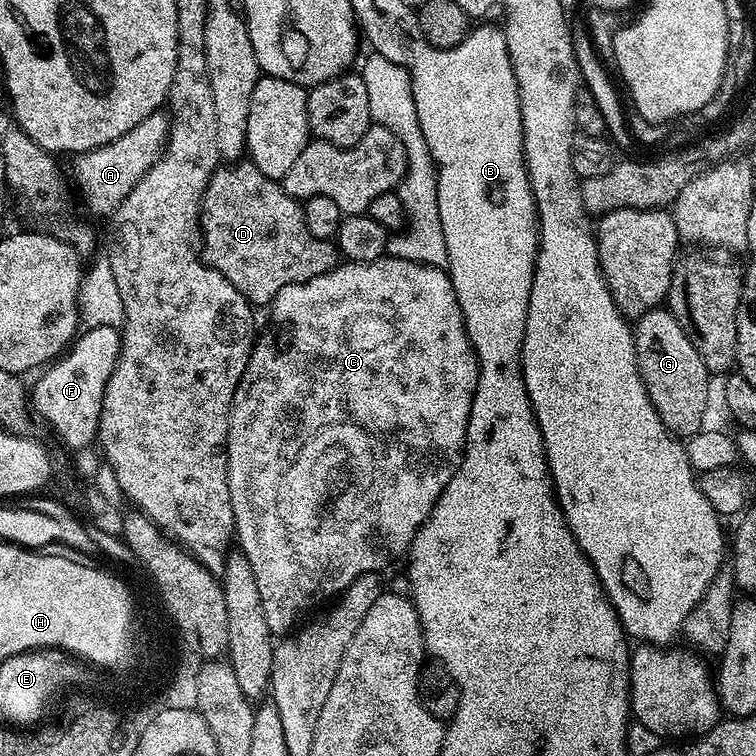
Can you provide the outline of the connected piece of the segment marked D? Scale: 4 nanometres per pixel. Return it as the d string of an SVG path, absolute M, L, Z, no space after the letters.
M241 158L235 162L228 162L223 166L217 167L215 174L210 178L200 203L200 234L202 237L202 259L204 263L209 268L218 270L218 274L222 274L226 278L226 282L230 282L230 286L234 286L234 290L238 290L238 294L246 297L249 304L253 306L259 306L259 304L264 304L264 306L271 305L273 298L278 294L278 290L282 290L282 286L301 284L310 278L318 278L322 274L331 271L338 263L337 245L332 240L314 238L314 234L310 234L309 228L306 227L303 203L290 194L286 194L281 181L272 180L266 174L262 174L262 170L258 170L258 166L254 166L251 160L247 158Z

